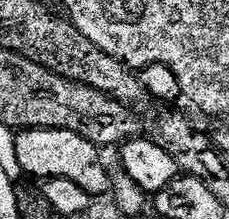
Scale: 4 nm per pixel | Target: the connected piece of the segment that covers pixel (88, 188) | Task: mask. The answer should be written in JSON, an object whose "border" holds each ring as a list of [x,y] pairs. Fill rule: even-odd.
{"border":[[[25,129],[16,133],[18,163],[25,174],[39,179],[70,179],[78,183],[82,191],[99,195],[107,194],[110,189],[110,172],[100,158],[101,150],[91,141],[74,131],[61,129]]]}

